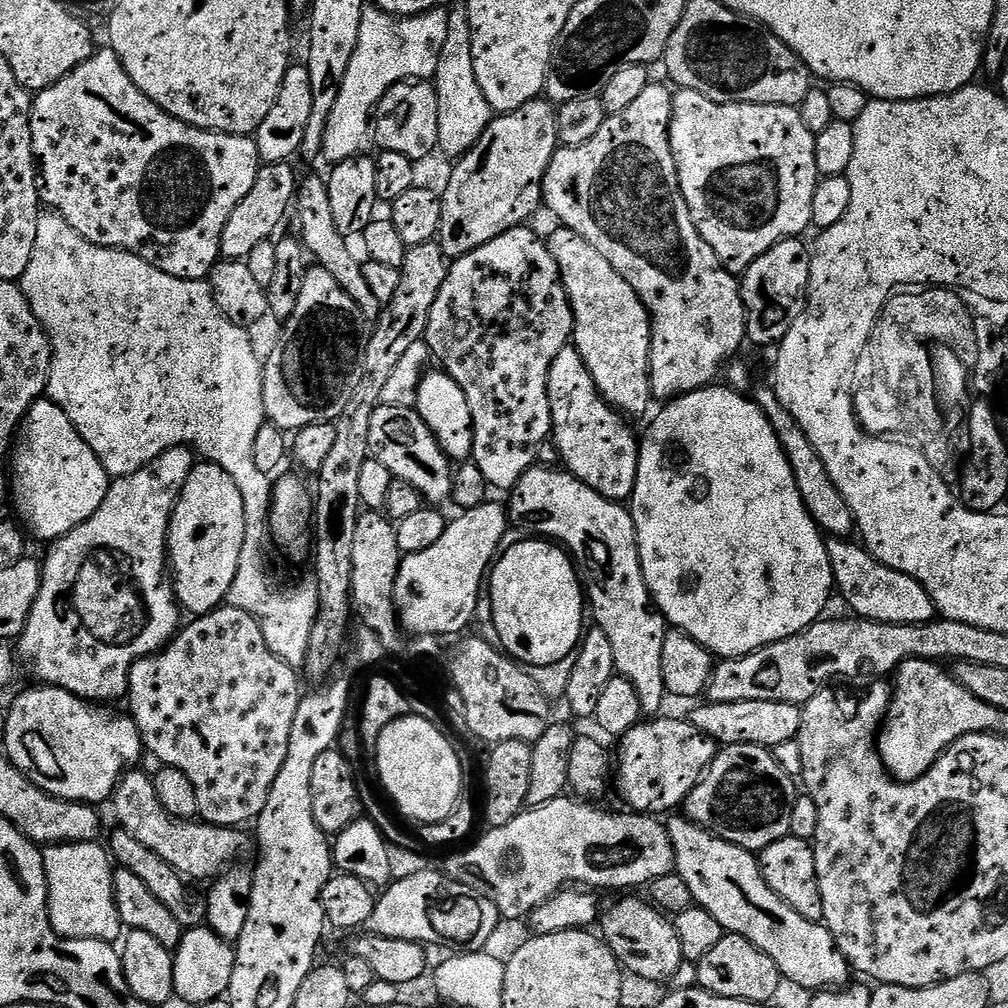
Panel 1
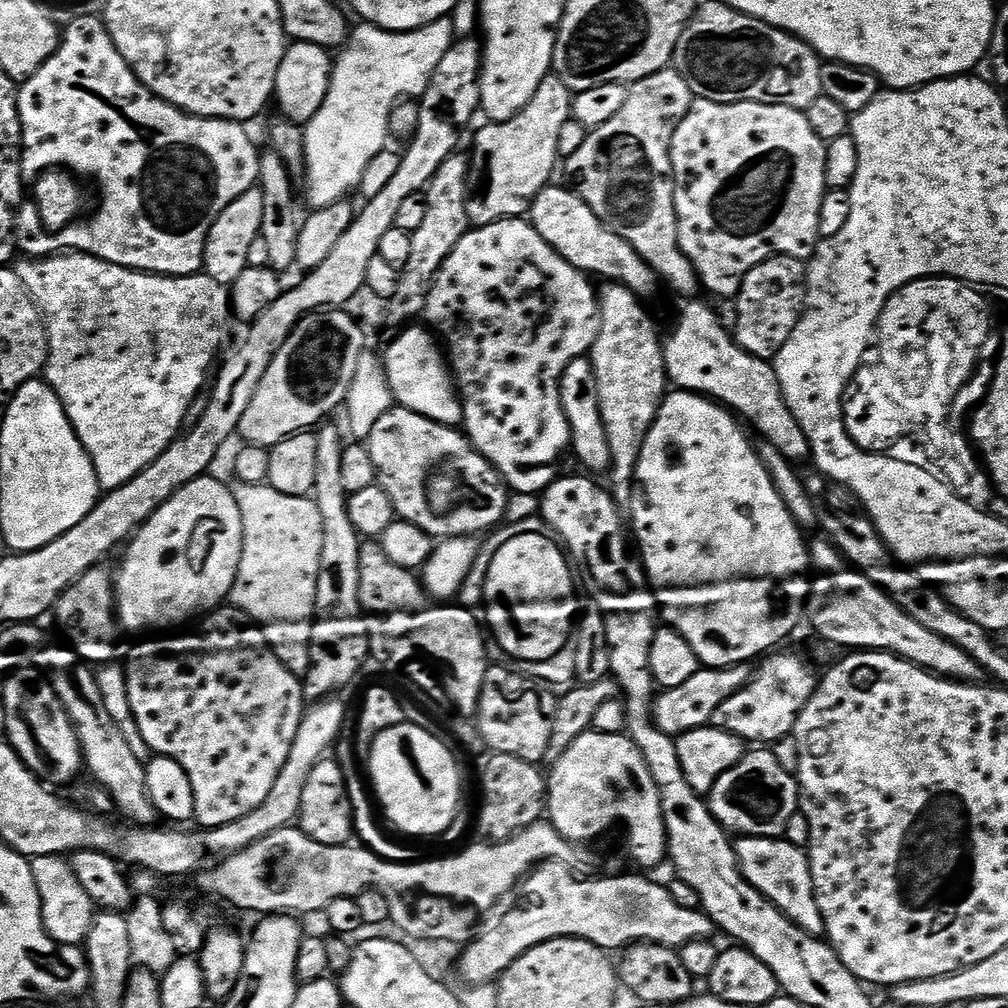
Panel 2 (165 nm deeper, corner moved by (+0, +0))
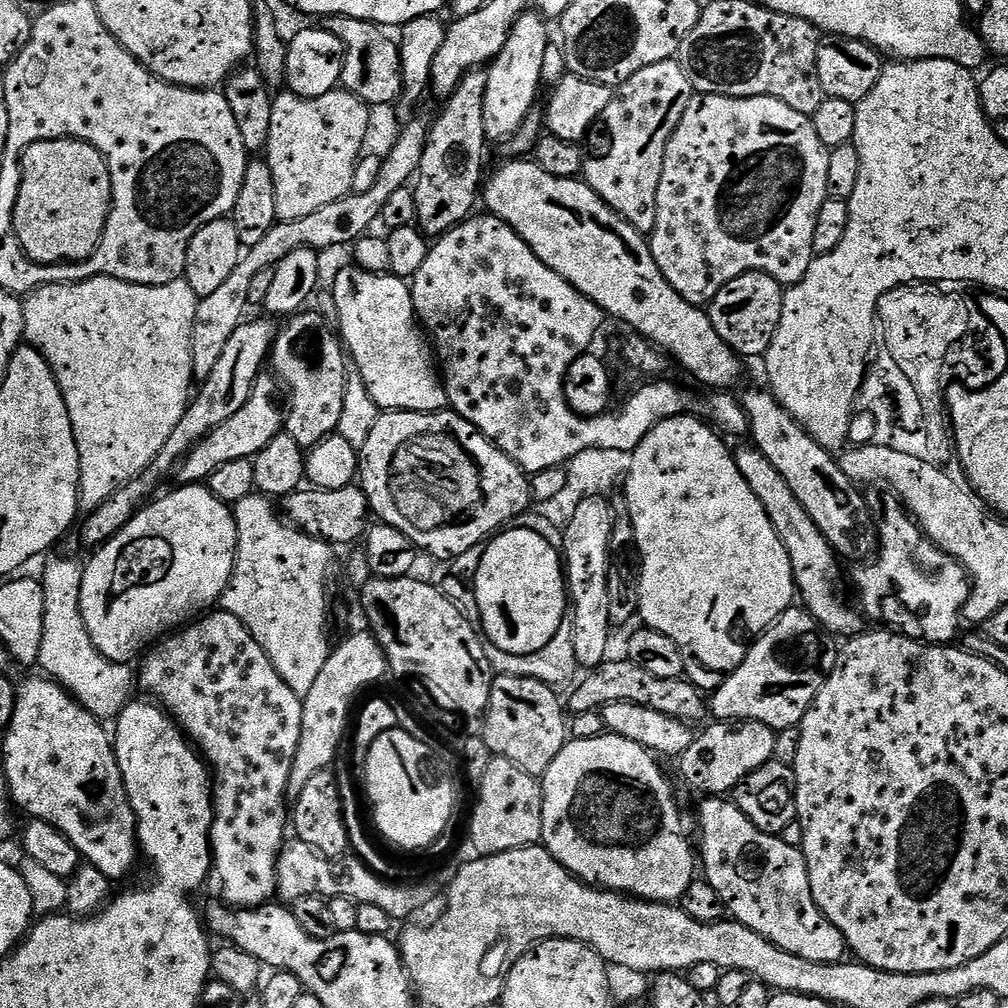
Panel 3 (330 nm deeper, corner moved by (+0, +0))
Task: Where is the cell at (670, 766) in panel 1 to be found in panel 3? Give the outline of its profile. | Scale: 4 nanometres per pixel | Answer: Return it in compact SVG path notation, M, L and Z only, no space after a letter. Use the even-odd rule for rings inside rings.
M712 722L701 736L678 757L684 780L704 798L724 798L735 793L736 787L754 770L773 763L776 732L762 722Z

